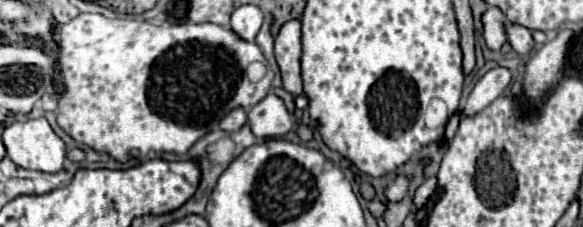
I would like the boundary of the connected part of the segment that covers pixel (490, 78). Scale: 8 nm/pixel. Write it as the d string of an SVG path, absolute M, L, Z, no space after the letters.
M497 66L497 68L489 70L483 78L479 78L473 92L465 100L465 110L463 112L467 116L477 114L485 106L489 106L497 96L501 96L503 90L509 86L509 82L511 82L511 70L509 68Z

